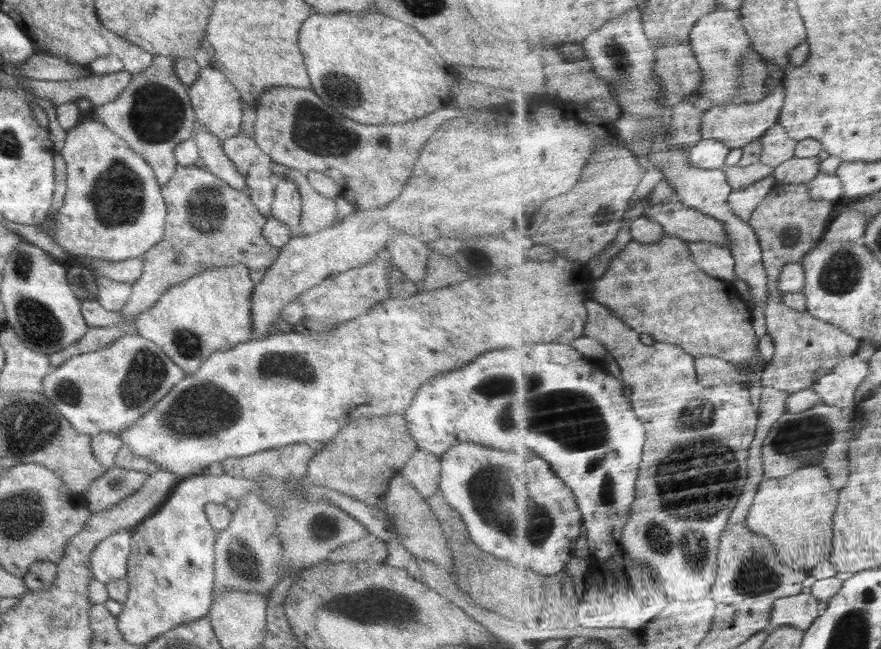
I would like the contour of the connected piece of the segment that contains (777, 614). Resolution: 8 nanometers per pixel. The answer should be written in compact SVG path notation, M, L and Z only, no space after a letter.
M813 593L780 598L774 603L772 622L768 630L774 632L780 628L792 626L808 631L826 610L827 605L824 605Z

